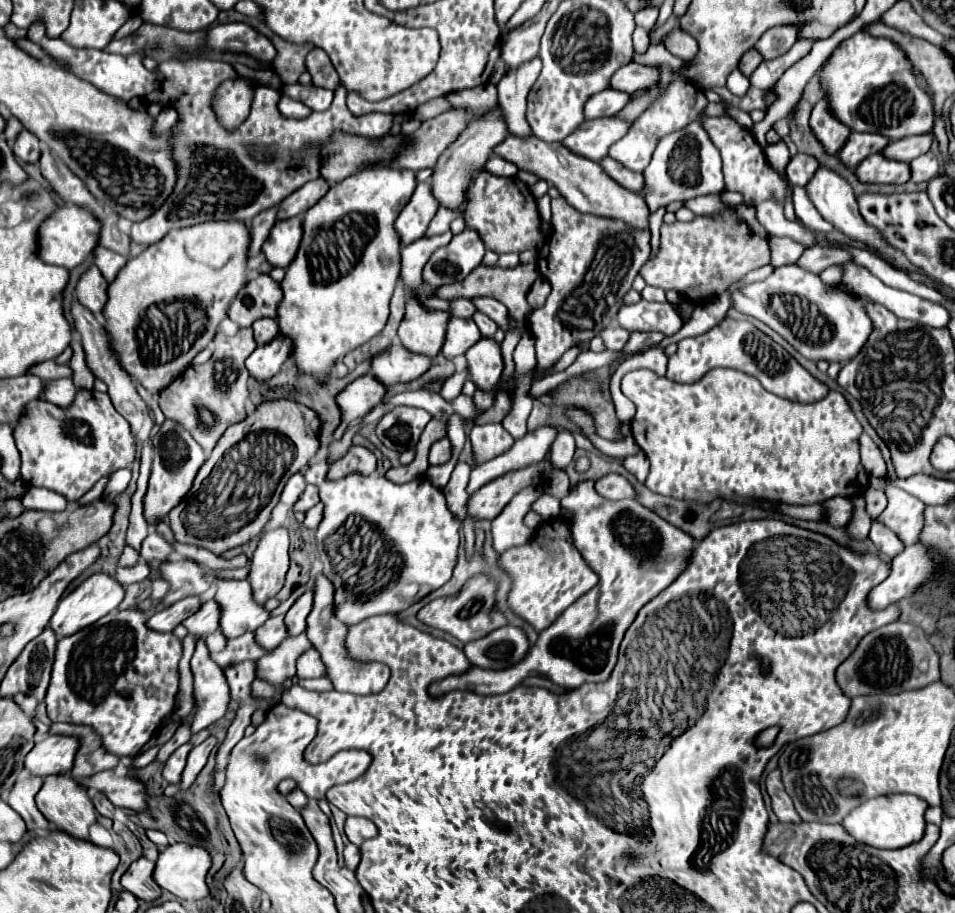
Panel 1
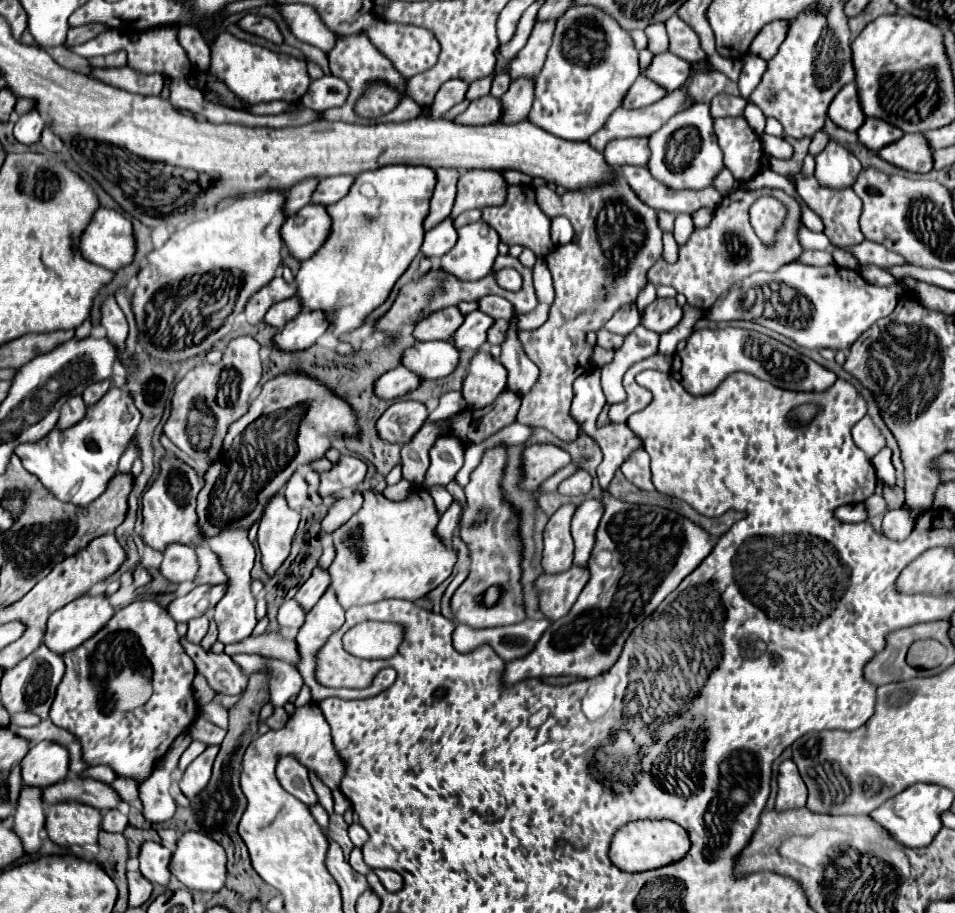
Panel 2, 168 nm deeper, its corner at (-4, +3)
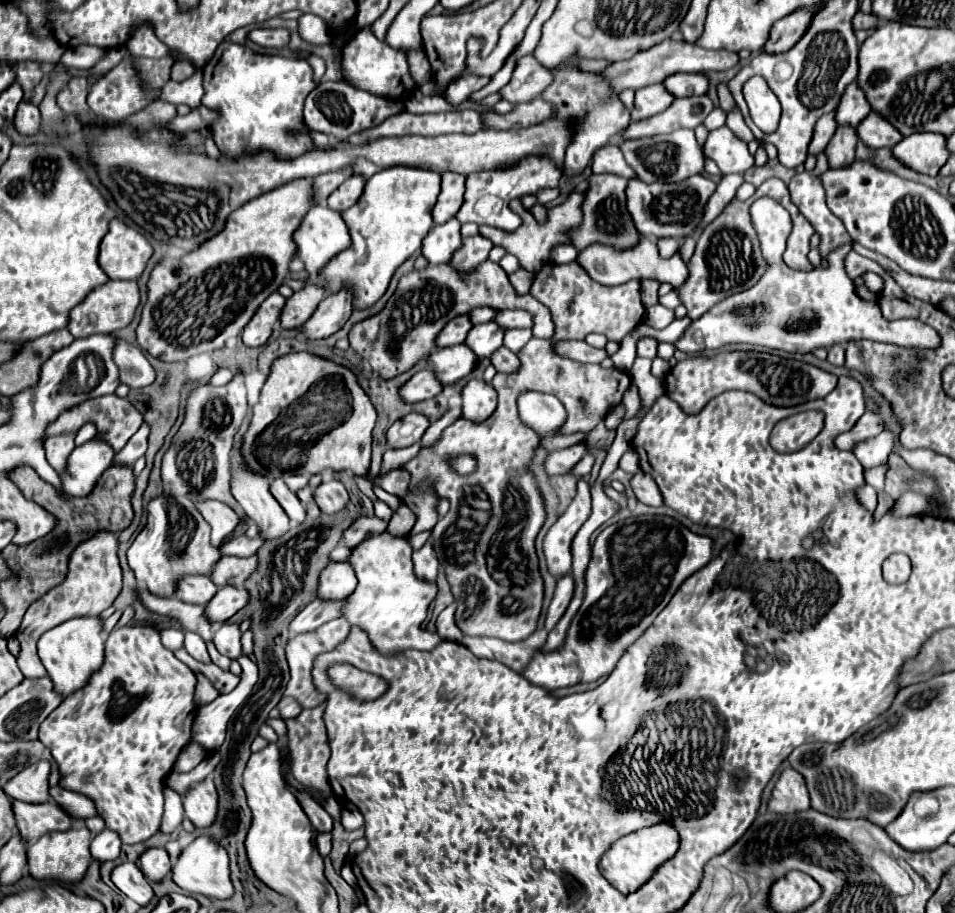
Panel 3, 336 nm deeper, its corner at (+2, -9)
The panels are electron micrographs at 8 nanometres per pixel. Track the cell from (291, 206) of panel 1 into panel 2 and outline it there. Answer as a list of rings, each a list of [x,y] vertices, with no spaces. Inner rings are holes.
[[[330,176],[320,182],[320,190],[316,190],[316,198],[312,202],[322,202],[324,206],[338,202],[344,198],[354,184],[354,176]]]

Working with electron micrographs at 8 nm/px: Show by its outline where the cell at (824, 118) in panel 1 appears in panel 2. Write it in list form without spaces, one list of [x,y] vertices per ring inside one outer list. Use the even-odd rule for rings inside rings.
[[[850,82],[848,86],[844,86],[840,90],[840,94],[836,94],[836,98],[832,100],[832,106],[828,110],[828,116],[840,128],[852,130],[852,132],[856,132],[864,124],[866,116],[864,116],[862,108],[860,108],[856,82]]]

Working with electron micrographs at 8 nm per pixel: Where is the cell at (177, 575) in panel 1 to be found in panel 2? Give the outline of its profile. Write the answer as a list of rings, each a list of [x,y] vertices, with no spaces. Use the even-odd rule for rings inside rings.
[[[200,544],[194,550],[198,552],[200,562],[200,578],[196,578],[194,584],[224,584],[226,574],[222,570],[218,554],[214,554],[206,544]]]

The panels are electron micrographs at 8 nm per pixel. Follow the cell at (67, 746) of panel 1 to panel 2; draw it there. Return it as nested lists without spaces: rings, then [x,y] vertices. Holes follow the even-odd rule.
[[[40,742],[30,748],[20,762],[22,780],[28,786],[44,788],[60,782],[68,774],[68,750],[54,742]]]

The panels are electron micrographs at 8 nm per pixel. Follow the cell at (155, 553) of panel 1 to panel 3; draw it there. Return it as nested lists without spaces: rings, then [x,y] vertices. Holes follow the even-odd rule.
[[[198,574],[198,576],[182,578],[182,582],[178,582],[178,594],[174,594],[174,596],[182,602],[204,606],[216,594],[216,590],[218,588],[210,582],[208,576]]]

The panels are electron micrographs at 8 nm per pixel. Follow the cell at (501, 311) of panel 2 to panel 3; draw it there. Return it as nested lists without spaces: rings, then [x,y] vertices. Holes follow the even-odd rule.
[[[498,310],[494,322],[504,330],[512,328],[532,328],[532,314],[526,310]]]

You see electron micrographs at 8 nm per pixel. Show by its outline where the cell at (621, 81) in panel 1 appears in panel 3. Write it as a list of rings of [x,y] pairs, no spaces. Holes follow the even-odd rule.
[[[670,74],[662,84],[674,98],[706,94],[708,90],[708,78],[704,74]]]

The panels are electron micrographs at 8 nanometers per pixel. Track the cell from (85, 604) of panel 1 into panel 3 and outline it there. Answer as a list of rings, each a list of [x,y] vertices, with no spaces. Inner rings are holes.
[[[96,616],[72,618],[66,620],[40,636],[38,656],[54,682],[54,688],[66,698],[74,690],[82,688],[90,674],[96,672],[104,660],[104,638],[102,638],[102,620]]]

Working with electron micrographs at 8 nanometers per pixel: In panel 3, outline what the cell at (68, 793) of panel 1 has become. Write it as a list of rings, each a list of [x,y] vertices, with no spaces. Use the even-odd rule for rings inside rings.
[[[86,826],[70,828],[66,832],[44,834],[36,844],[28,848],[30,874],[38,880],[58,880],[58,882],[80,882],[90,866],[90,830]]]

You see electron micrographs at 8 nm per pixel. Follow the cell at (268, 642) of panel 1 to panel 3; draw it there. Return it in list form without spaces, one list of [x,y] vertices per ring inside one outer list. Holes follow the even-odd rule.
[[[314,600],[314,602],[310,602],[290,622],[290,626],[288,626],[290,634],[294,636],[294,634],[300,634],[300,632],[310,632],[310,630],[318,628],[320,624],[338,618],[342,604],[344,604],[342,600],[340,602],[326,602],[326,600]]]

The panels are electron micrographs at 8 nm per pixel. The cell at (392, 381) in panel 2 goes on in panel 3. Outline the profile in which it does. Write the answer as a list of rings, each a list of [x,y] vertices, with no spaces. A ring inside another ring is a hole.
[[[420,370],[408,382],[404,382],[398,388],[398,396],[402,398],[402,402],[414,404],[414,402],[428,400],[428,398],[436,396],[440,390],[442,390],[442,384],[436,380],[434,372],[432,370]]]

